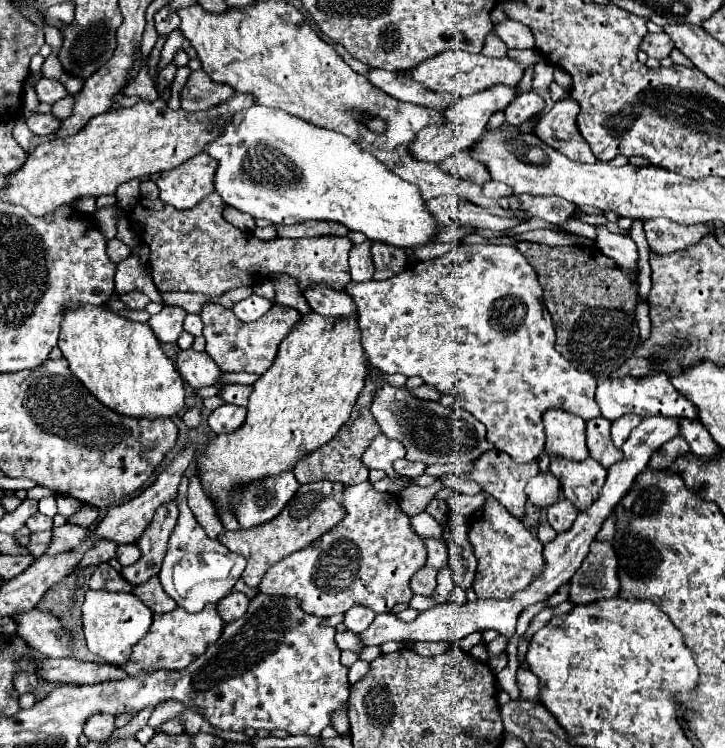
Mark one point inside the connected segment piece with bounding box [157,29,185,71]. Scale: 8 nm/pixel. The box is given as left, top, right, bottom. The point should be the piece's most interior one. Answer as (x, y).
(175, 41)

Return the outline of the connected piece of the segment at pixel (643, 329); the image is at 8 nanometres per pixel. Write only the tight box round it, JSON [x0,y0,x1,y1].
[635,295,651,340]

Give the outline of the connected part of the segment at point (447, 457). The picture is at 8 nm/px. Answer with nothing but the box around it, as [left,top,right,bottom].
[371,373,495,465]

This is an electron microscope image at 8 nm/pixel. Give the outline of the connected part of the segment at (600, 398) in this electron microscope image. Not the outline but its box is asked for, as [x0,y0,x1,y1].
[595,379,699,421]

